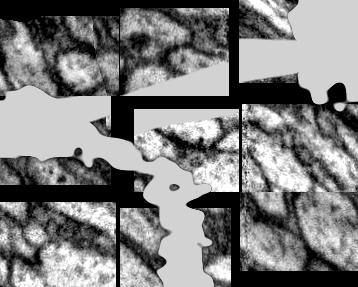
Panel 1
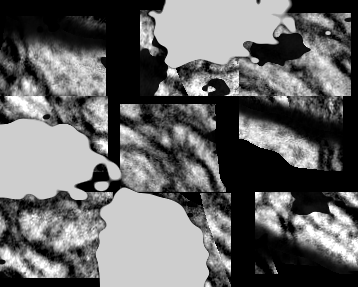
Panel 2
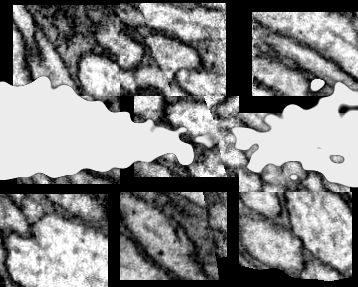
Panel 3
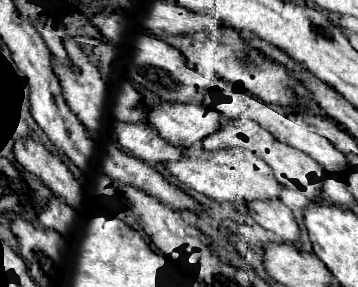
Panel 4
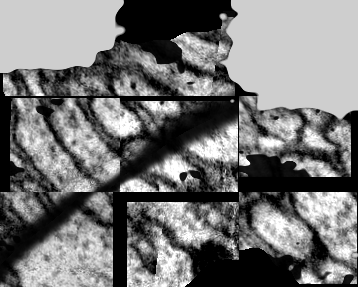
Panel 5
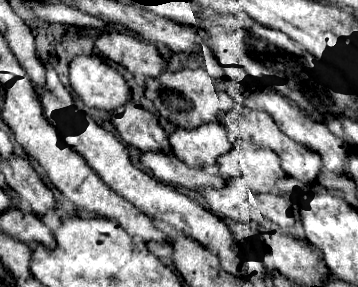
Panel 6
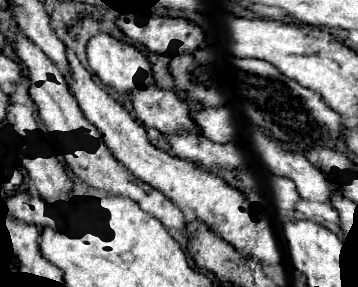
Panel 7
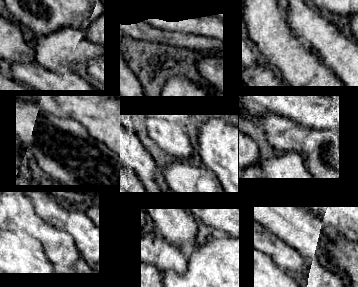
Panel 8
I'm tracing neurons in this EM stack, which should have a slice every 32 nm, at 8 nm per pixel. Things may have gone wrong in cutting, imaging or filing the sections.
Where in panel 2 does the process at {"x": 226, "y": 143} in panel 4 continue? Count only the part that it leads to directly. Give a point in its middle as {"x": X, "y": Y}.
{"x": 137, "y": 170}

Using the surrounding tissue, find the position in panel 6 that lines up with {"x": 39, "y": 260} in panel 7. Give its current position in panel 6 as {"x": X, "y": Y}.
{"x": 32, "y": 281}

